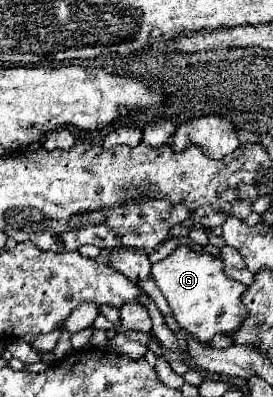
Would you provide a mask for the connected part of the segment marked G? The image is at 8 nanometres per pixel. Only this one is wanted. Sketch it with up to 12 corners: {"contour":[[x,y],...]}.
{"contour":[[179,245],[151,275],[197,341],[233,337],[247,287]]}

